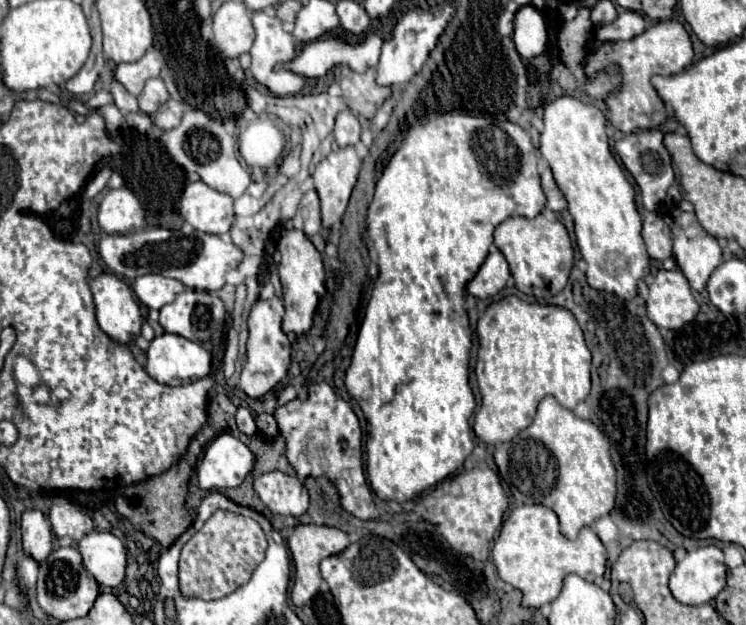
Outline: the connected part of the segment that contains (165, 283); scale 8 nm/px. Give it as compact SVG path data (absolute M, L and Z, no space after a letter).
M143 275L133 283L133 291L139 301L153 309L161 309L163 305L171 303L183 289L183 283L163 275Z

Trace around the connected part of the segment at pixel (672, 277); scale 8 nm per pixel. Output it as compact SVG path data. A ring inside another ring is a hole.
M659 269L655 273L645 307L647 317L663 329L681 329L685 323L693 321L699 311L699 305L691 295L689 281L679 269Z

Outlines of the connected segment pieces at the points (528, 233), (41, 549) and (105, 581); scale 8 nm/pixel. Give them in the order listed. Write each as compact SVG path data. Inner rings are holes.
M543 215L533 219L509 217L499 227L495 227L495 245L505 255L515 287L533 295L535 299L551 299L563 291L573 267L573 245L569 233L561 221L547 221Z
M27 509L21 519L23 549L35 561L43 561L53 549L53 533L47 517L39 509Z
M93 531L79 541L77 549L83 555L85 569L99 585L117 587L125 579L127 549L113 533Z

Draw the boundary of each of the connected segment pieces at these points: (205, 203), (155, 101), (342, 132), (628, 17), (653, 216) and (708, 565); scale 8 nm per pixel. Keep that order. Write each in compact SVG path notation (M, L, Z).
M195 181L195 183L189 183L185 187L181 201L179 201L179 213L197 231L215 233L215 235L227 233L231 223L233 223L233 199L231 199L231 195L223 195L223 193L207 187L203 181Z
M159 77L149 79L137 99L139 99L139 109L153 117L157 107L163 105L169 99L169 93L167 93L167 87L165 87L163 79L159 79Z
M341 111L335 119L335 141L339 147L353 147L361 137L361 123L351 111Z
M623 11L613 23L597 27L595 35L599 41L629 41L645 31L645 21L639 13Z
M647 213L647 217L643 219L643 239L651 259L663 261L671 257L671 229L659 217L659 213Z
M705 545L695 551L689 551L685 559L681 559L675 567L675 571L669 577L669 589L673 597L683 605L703 605L713 601L719 591L725 587L725 573L727 567L723 563L723 551L715 545Z

